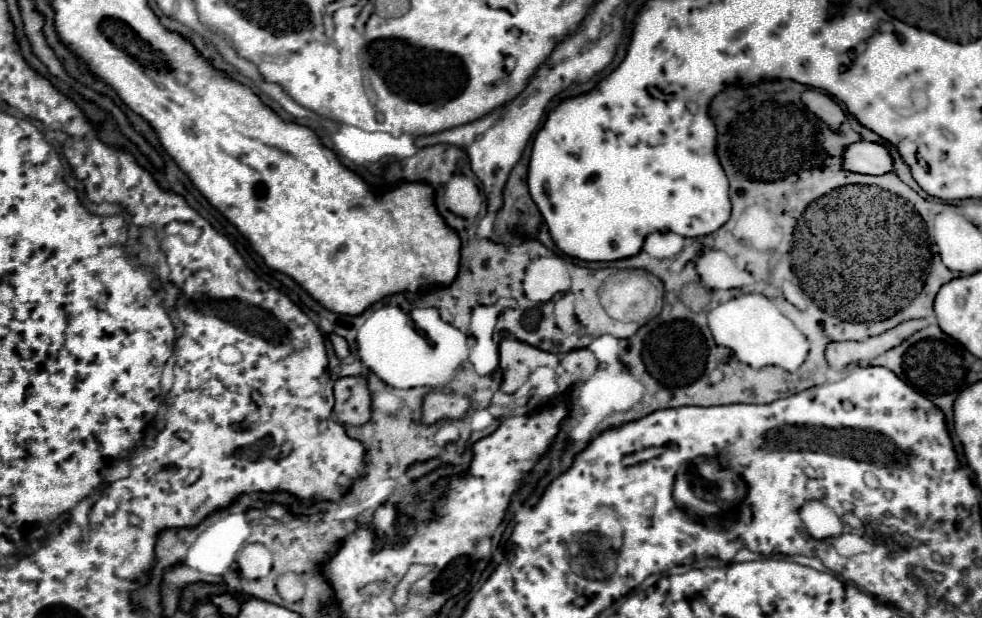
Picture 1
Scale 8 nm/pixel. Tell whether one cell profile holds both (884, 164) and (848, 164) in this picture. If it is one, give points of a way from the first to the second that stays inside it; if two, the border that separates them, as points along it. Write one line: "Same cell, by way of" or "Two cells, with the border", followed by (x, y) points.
Same cell, by way of (866, 163)

